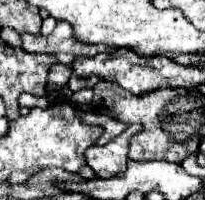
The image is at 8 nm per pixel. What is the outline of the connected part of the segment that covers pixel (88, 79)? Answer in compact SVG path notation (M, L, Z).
M73 74L67 86L69 86L73 92L77 92L77 90L81 90L81 88L93 88L99 80L101 80L101 78L95 76L95 74L89 74L89 76L77 76L77 74Z

